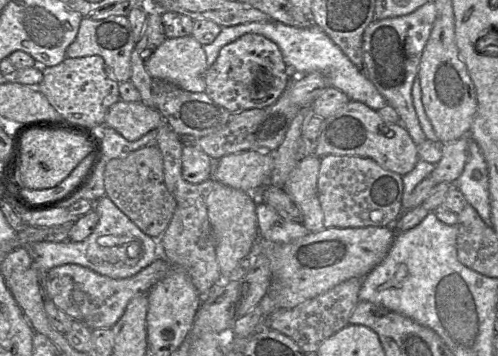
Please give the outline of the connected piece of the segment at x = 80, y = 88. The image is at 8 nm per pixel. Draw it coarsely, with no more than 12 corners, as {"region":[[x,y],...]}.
{"region":[[100,56],[41,70],[62,118],[100,128],[120,83]]}

